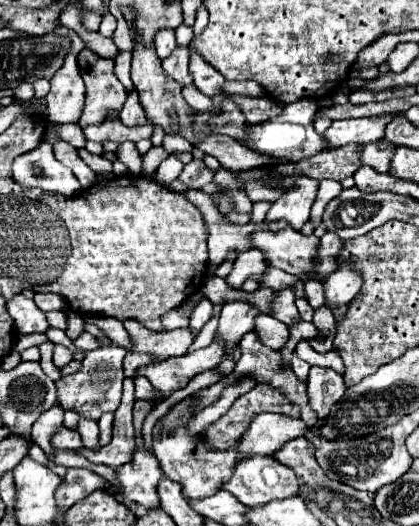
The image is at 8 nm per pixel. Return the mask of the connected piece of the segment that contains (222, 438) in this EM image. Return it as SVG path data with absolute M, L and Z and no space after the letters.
M259 383L255 389L251 389L251 391L245 393L243 397L239 397L239 399L231 405L231 409L229 409L225 415L221 415L215 423L211 423L211 425L201 433L201 437L203 437L203 441L207 441L207 445L209 445L211 449L215 449L215 451L227 451L227 449L235 447L235 443L241 441L243 433L249 429L249 423L251 423L253 417L259 415L259 413L279 413L279 415L287 415L287 417L293 417L293 419L299 417L297 405L293 405L293 403L285 397L285 393L283 393L281 389L273 389L271 385Z

